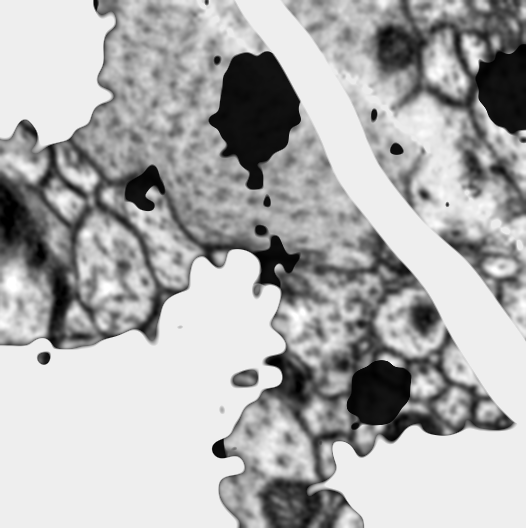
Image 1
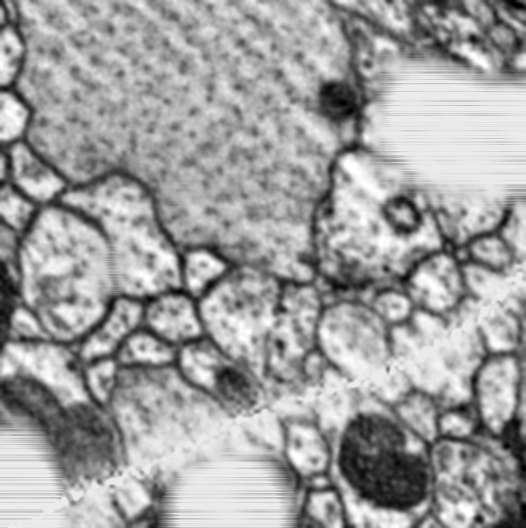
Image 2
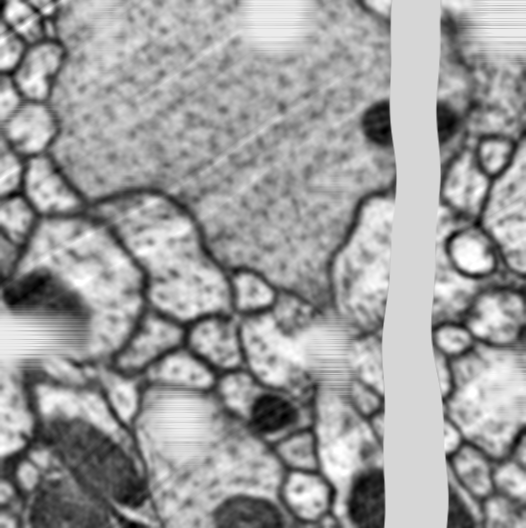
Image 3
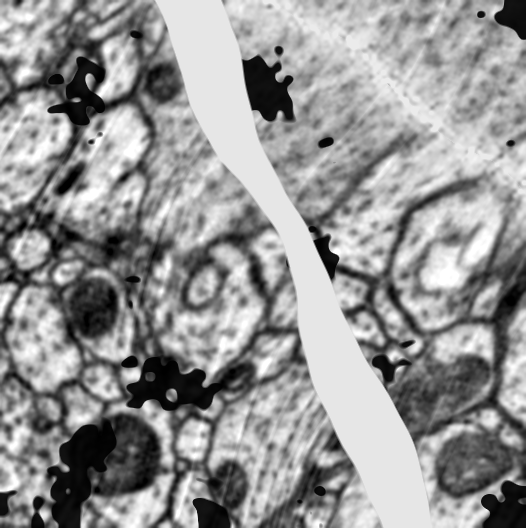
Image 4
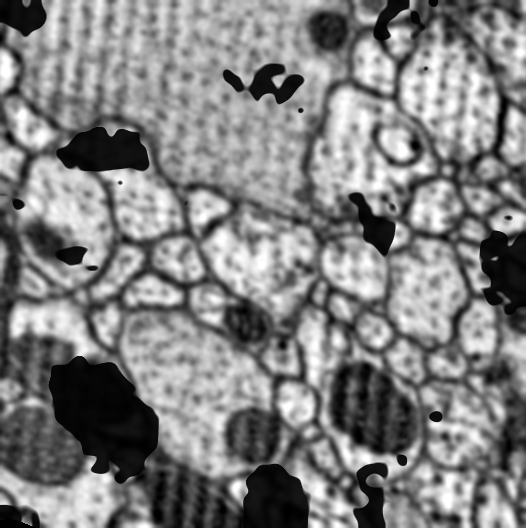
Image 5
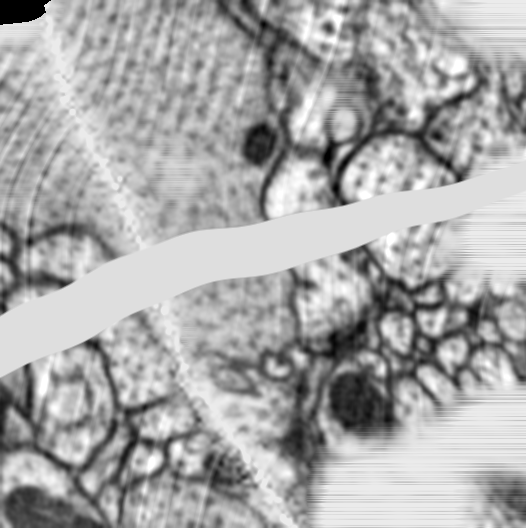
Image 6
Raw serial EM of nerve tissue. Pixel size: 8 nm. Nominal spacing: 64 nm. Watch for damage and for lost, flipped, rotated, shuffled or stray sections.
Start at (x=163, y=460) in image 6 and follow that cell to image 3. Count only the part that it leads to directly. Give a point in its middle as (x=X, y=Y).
(x=180, y=367)

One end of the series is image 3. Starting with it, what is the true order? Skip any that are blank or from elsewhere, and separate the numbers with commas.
3, 5, 2, 1, 4, 6

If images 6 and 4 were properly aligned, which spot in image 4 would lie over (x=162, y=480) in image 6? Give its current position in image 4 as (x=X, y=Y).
(x=297, y=373)

